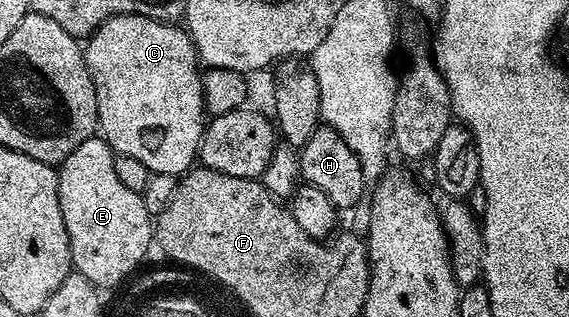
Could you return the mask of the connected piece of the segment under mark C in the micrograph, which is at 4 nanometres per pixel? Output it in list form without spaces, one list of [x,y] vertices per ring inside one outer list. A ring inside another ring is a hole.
[[[111,16],[84,44],[88,74],[96,86],[98,127],[107,144],[119,156],[136,158],[151,174],[172,174],[176,178],[190,171],[198,160],[198,147],[206,131],[208,113],[202,97],[202,72],[198,51],[185,27],[147,16]]]

